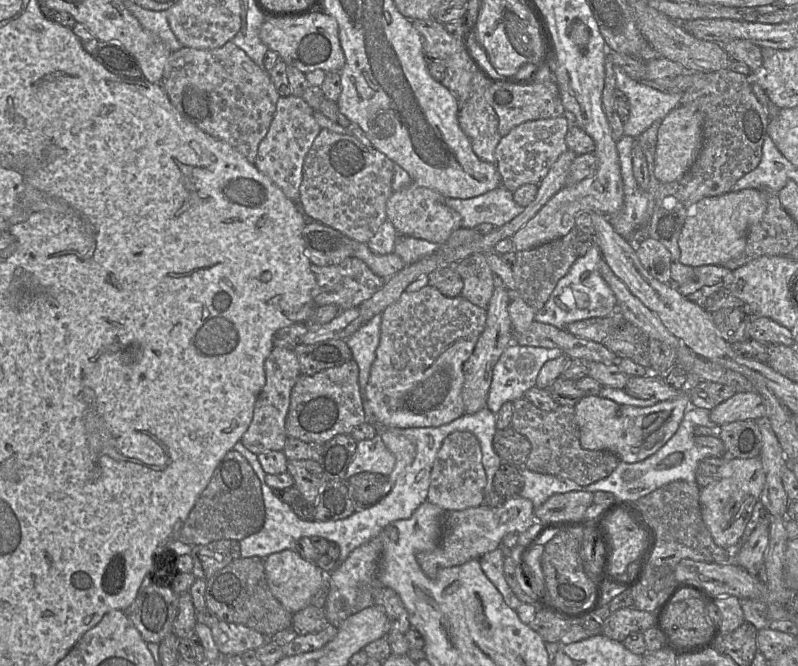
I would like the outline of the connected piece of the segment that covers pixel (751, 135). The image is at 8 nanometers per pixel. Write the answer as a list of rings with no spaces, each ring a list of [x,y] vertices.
[[[732,70],[701,74],[696,83],[683,93],[679,105],[700,113],[702,147],[692,166],[680,179],[660,183],[654,195],[649,226],[650,238],[659,241],[670,252],[670,284],[676,287],[695,279],[693,267],[679,260],[678,238],[690,209],[703,198],[728,193],[741,177],[758,166],[769,120],[747,76]]]

